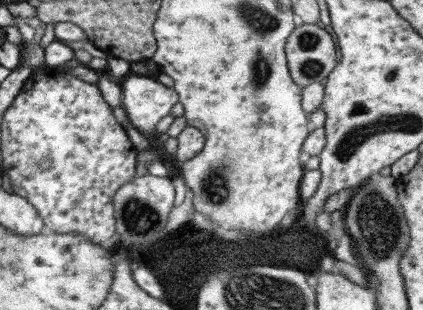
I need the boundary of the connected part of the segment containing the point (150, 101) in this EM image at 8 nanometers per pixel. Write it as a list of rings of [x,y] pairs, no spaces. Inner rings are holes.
[[[129,72],[119,85],[121,87],[121,104],[127,112],[129,122],[143,132],[155,133],[157,124],[165,116],[171,115],[173,107],[180,102],[180,94],[174,87],[167,87],[152,76]]]

